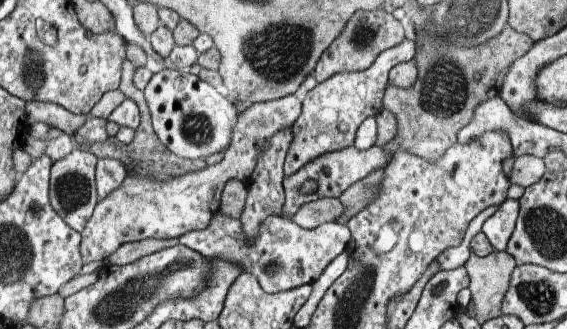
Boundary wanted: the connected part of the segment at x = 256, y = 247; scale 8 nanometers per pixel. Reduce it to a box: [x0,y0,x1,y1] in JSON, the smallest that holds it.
[179,213,351,293]

